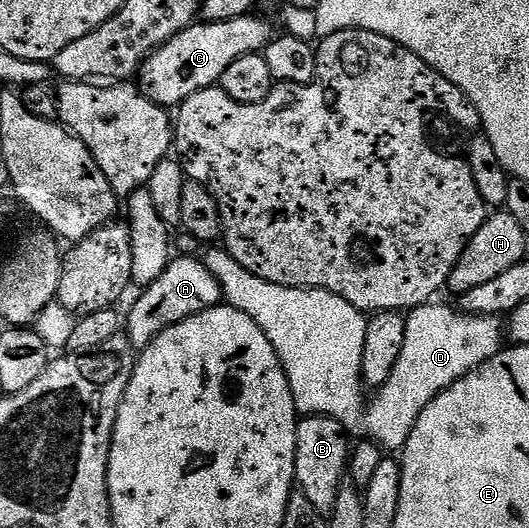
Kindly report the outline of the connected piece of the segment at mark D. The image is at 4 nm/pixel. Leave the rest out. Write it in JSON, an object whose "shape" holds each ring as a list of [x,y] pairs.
{"shape":[[[209,248],[203,254],[206,268],[219,280],[224,301],[239,312],[251,316],[255,324],[271,340],[271,348],[279,356],[283,364],[283,372],[287,376],[287,384],[291,384],[291,396],[295,400],[298,411],[302,415],[321,414],[324,418],[334,418],[343,424],[350,435],[356,436],[362,430],[366,439],[389,452],[400,451],[411,436],[411,428],[415,428],[415,420],[451,384],[460,378],[466,378],[475,368],[479,368],[487,360],[491,360],[503,349],[503,322],[500,317],[484,314],[467,314],[460,309],[452,310],[449,306],[433,306],[426,304],[408,311],[407,340],[403,340],[403,352],[399,356],[399,364],[391,372],[387,384],[379,388],[381,398],[377,398],[365,410],[365,398],[361,395],[361,361],[363,360],[363,340],[365,339],[366,315],[357,310],[343,296],[335,296],[326,290],[311,290],[304,286],[280,286],[271,284],[243,268],[239,260],[235,260],[224,248]]]}

